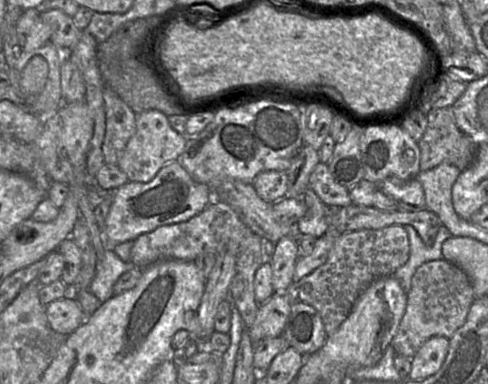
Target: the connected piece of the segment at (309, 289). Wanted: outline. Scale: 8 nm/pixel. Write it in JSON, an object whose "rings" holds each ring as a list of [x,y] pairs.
{"rings":[[[402,225],[343,233],[335,239],[326,262],[295,284],[295,299],[318,311],[329,337],[347,319],[367,287],[379,278],[394,275],[407,262],[409,253],[409,238]]]}

